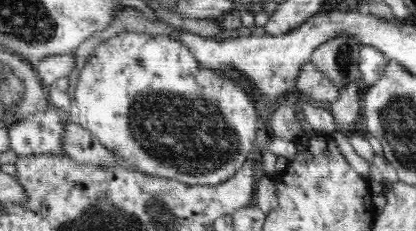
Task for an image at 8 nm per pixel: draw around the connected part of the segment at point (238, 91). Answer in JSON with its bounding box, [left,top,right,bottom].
[74,32,258,185]

